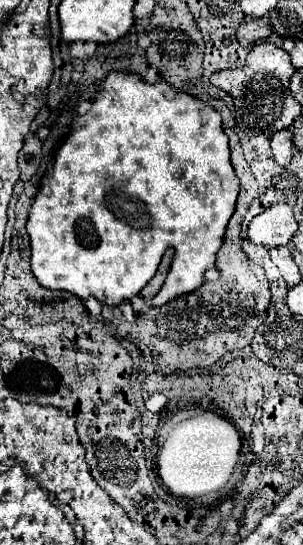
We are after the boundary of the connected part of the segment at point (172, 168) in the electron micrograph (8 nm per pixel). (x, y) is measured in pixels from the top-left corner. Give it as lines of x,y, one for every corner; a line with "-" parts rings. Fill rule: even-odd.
112,71
102,81
102,85
98,89
98,97
94,99
90,111
84,115
78,115
72,123
71,130
72,133
68,135
68,139
56,151
56,159
54,159
50,171
46,171
46,175
40,181
40,187
38,187
36,197
34,197
34,203
32,203
32,209
30,209
30,215
28,215
28,223
26,223
26,229
28,229
28,235
30,235
30,251
32,251
32,273
34,273
36,281
46,289
68,291
68,293
72,293
80,299
96,297
100,303
110,305
110,307
116,307
124,301
130,301
136,313
140,313
144,309
144,305
146,307
160,307
160,305
164,305
172,299
184,297
184,295
200,289
202,283
204,283
206,269
214,267
214,263
216,263
216,253
222,245
226,225
228,225
228,221
230,221
230,217
236,209
236,197
238,197
238,191
240,191
238,177
236,177
236,173
232,169
232,163
230,163
228,137
222,131
220,113
214,107
206,105
204,101
194,99
192,95
186,95
186,93
180,93
180,91
168,87
168,83
164,83
164,81
158,81
154,85
150,85
150,83
142,81
138,75
-
168,247
176,249
176,253
174,253
174,273
168,273
166,283
162,285
160,293
154,299
144,301
144,299
140,299
140,291
154,277
154,273
158,269
158,263
160,263
160,259
162,259
162,255

